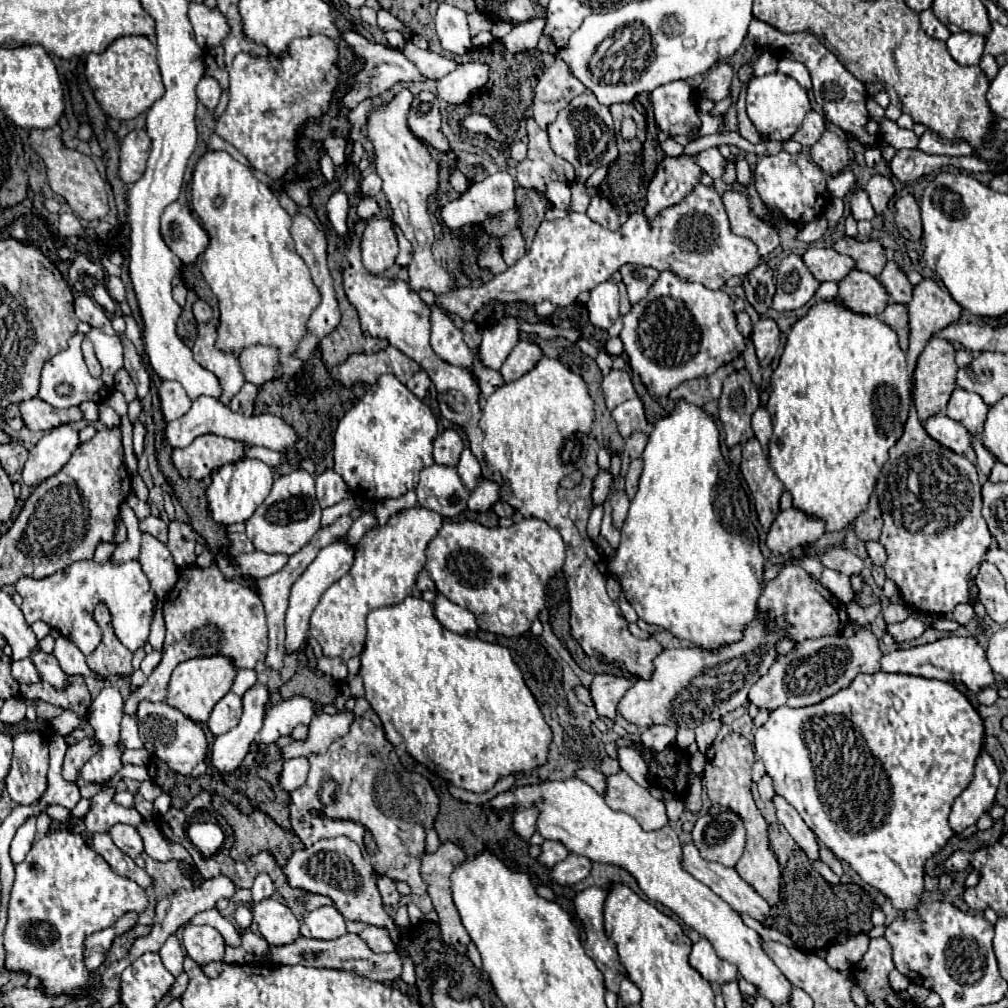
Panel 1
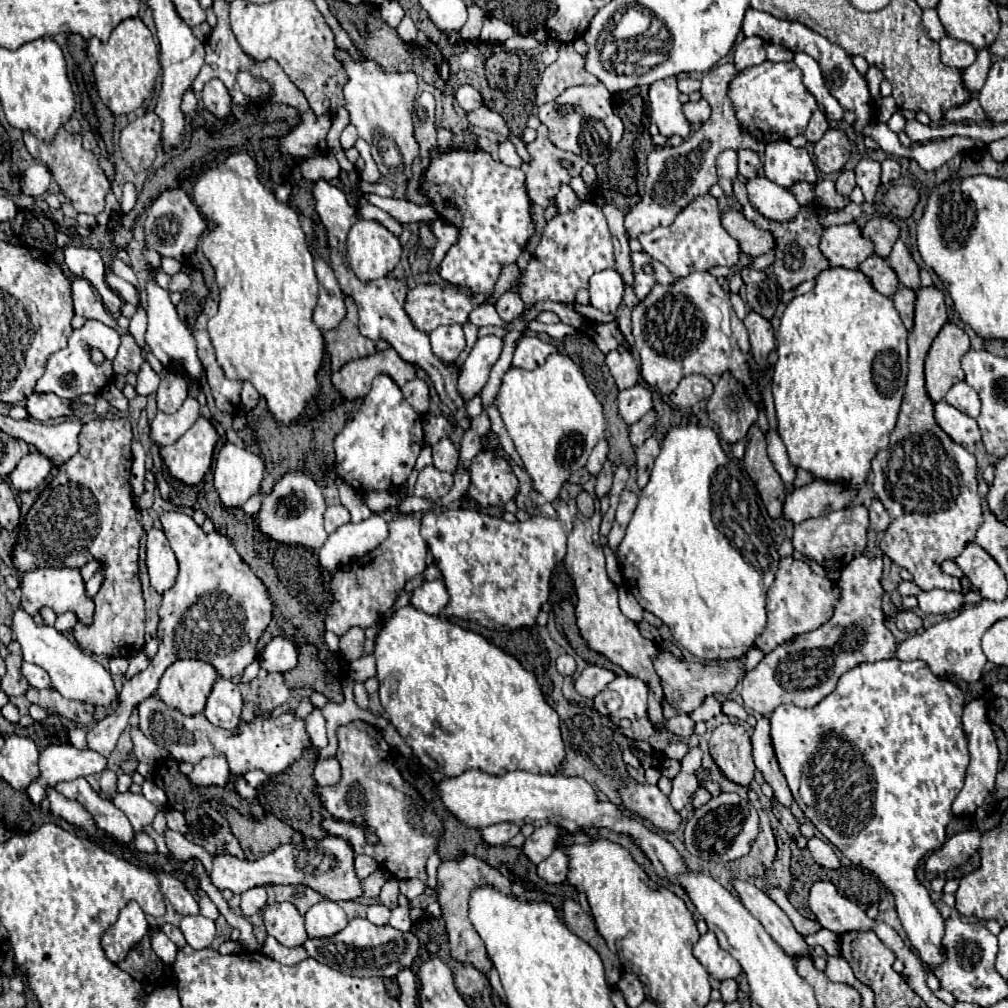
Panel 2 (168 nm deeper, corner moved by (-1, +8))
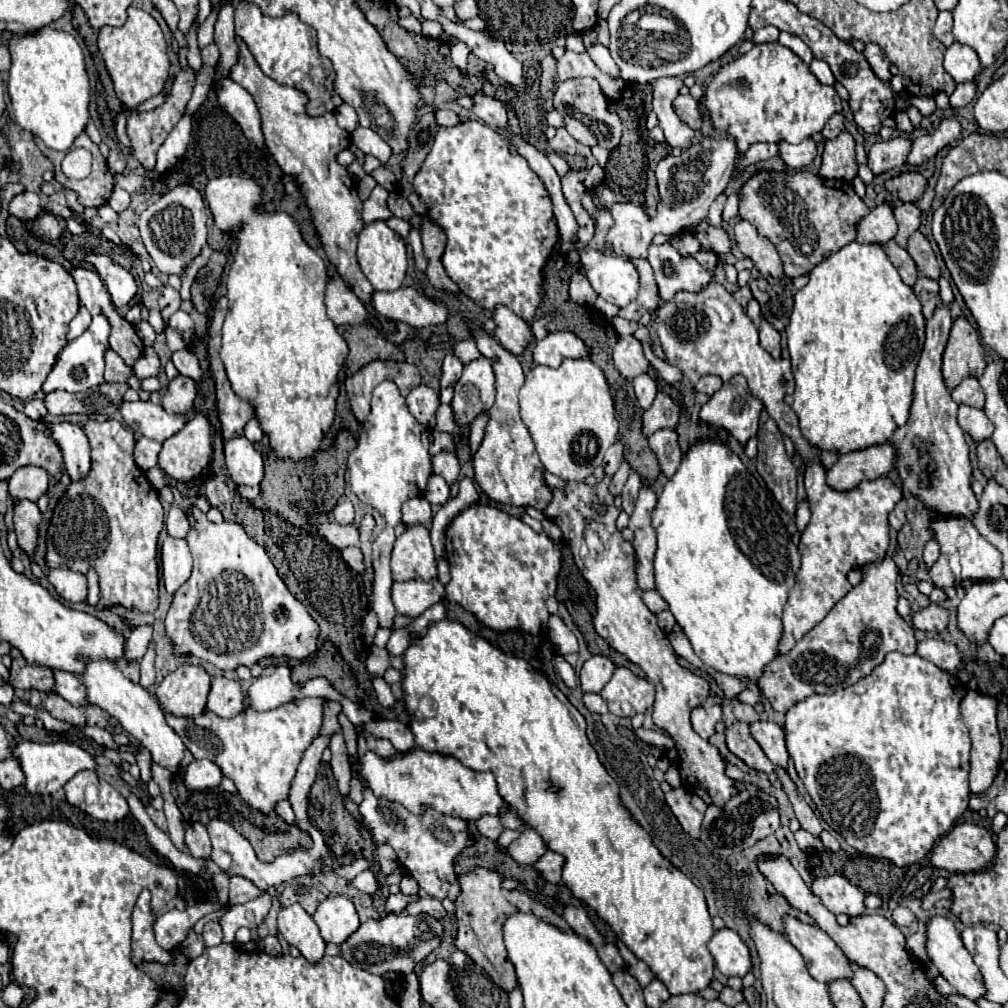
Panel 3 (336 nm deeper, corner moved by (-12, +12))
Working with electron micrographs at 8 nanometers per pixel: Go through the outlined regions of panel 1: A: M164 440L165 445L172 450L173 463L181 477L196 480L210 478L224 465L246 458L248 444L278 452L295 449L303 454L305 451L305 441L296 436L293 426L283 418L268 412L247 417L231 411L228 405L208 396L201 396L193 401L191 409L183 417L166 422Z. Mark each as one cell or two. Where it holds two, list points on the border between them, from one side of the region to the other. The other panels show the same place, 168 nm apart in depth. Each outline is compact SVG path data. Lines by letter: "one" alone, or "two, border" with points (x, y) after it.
A: two, border (247, 444), (234, 438), (208, 432), (200, 434), (187, 446), (173, 447), (171, 449)

